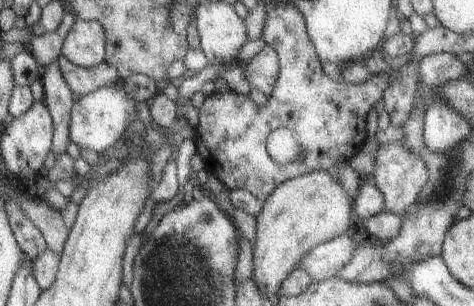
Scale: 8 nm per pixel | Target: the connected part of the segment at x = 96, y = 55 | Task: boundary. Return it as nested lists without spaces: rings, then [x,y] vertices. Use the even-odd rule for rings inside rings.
[[[77,19],[64,42],[61,55],[86,69],[103,65],[107,61],[107,34],[100,22]]]

